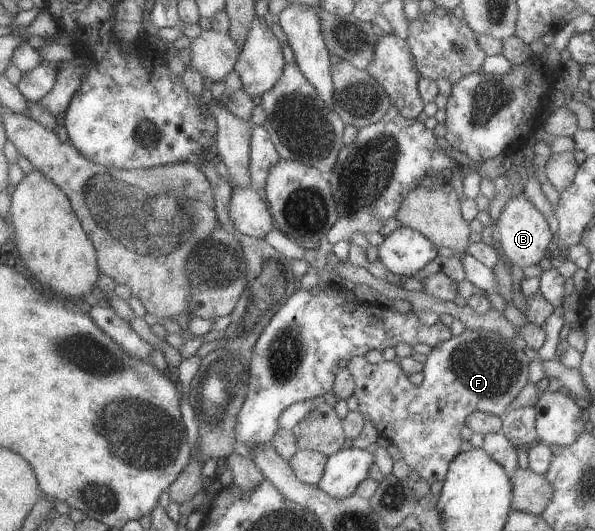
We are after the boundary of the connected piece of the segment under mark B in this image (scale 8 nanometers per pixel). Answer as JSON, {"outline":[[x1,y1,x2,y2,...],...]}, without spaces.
{"outline":[[523,193,513,197,508,196,508,200,496,219,494,233,500,243,501,251,506,255,511,265,517,265,521,269,538,263,543,257,547,244,553,239,545,217,523,196]]}

